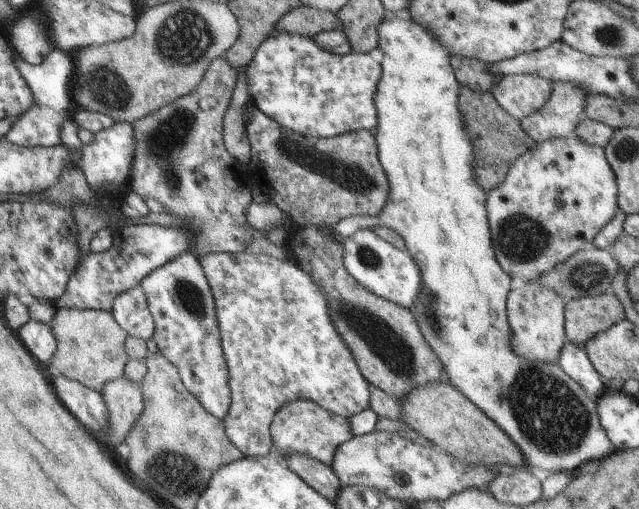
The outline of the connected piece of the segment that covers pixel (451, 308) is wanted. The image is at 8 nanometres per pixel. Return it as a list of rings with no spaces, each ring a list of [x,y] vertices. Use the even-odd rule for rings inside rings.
[[[408,16],[405,19],[392,19],[390,23],[379,24],[378,26],[378,47],[382,52],[382,73],[381,78],[377,81],[375,89],[375,96],[373,96],[373,105],[375,106],[375,116],[377,117],[377,130],[374,136],[378,147],[378,158],[385,170],[386,178],[389,182],[389,196],[387,202],[383,206],[383,210],[376,215],[359,216],[346,216],[332,225],[331,231],[333,232],[333,239],[341,243],[344,238],[352,235],[358,229],[372,228],[374,226],[386,226],[391,228],[401,236],[405,245],[405,252],[411,254],[415,258],[419,268],[421,268],[421,276],[423,278],[423,290],[418,294],[417,300],[414,305],[411,305],[409,312],[411,312],[414,321],[421,328],[421,334],[425,336],[425,340],[429,346],[433,348],[433,352],[438,356],[438,361],[442,363],[442,368],[445,370],[445,378],[455,387],[465,398],[470,399],[472,403],[480,411],[485,412],[487,417],[491,418],[525,454],[526,470],[529,472],[549,471],[554,473],[569,473],[575,472],[578,466],[588,463],[589,461],[601,462],[605,457],[609,457],[614,453],[614,443],[607,438],[606,431],[602,429],[600,422],[597,422],[597,415],[595,414],[595,402],[587,398],[586,391],[579,386],[574,379],[569,378],[560,367],[555,363],[547,361],[538,361],[528,359],[527,357],[520,357],[510,345],[510,330],[506,317],[506,296],[509,292],[509,276],[501,270],[497,264],[493,247],[491,246],[491,239],[488,231],[487,217],[485,212],[485,199],[486,194],[483,192],[481,186],[477,184],[473,176],[473,164],[475,158],[475,148],[471,144],[471,138],[466,134],[465,116],[461,114],[458,106],[459,98],[459,84],[456,81],[456,76],[453,76],[448,60],[450,59],[450,51],[447,51],[442,46],[441,40],[434,34],[434,31],[429,31],[422,24],[415,23],[413,19]]]

